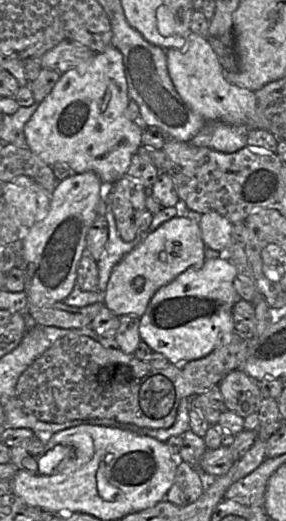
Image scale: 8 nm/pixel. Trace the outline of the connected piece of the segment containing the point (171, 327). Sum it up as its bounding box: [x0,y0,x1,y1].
[139,259,240,365]

